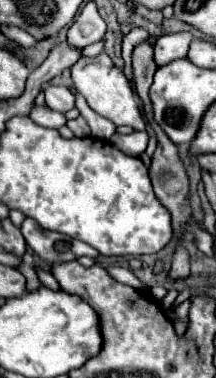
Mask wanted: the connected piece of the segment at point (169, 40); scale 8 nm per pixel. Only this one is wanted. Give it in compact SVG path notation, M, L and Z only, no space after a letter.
M180 31L180 33L172 33L172 35L162 35L156 41L156 47L154 47L154 59L158 61L158 65L166 65L166 63L170 63L174 59L186 57L192 39L194 37L188 31Z

